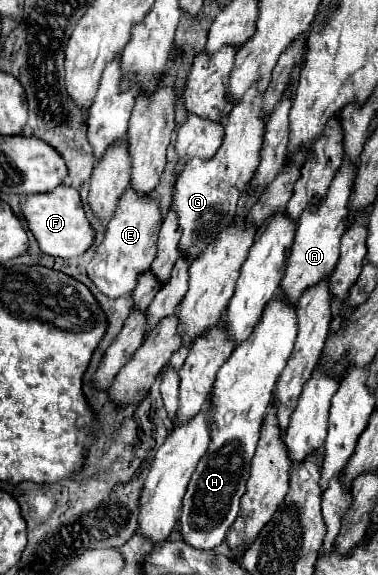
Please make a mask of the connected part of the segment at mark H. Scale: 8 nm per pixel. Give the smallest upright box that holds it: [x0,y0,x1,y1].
[181,294,297,548]

